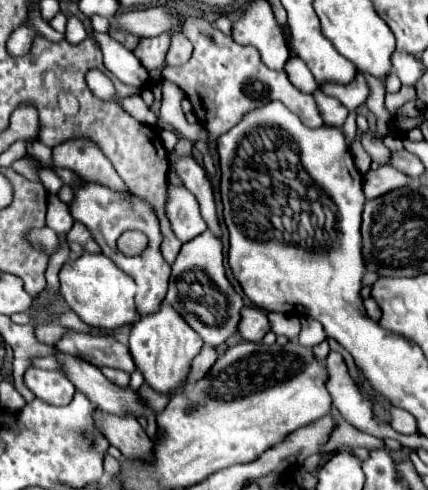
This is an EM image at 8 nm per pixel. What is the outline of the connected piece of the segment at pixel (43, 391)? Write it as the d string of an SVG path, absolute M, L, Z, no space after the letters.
M29 367L25 371L25 385L35 393L37 399L43 399L53 405L65 405L73 399L75 387L61 371L47 371Z

